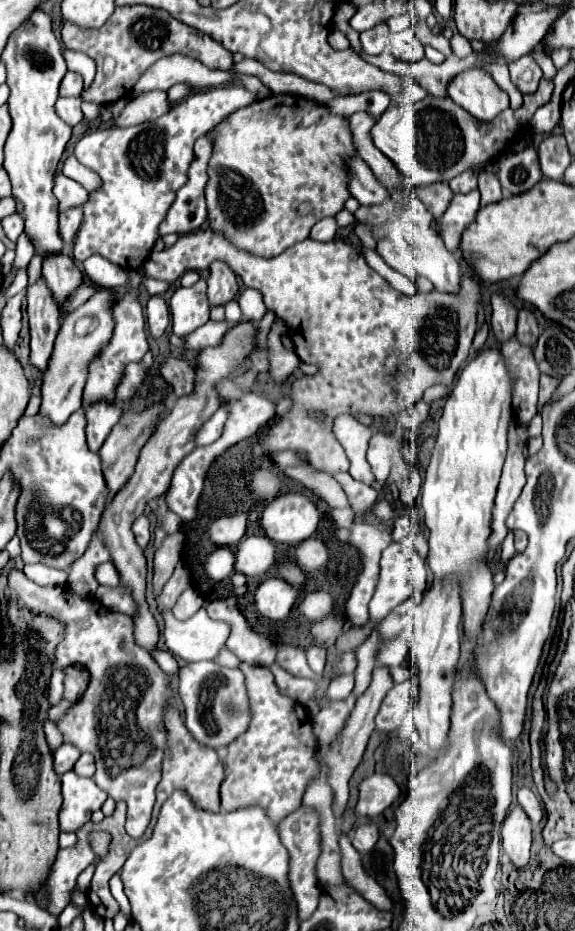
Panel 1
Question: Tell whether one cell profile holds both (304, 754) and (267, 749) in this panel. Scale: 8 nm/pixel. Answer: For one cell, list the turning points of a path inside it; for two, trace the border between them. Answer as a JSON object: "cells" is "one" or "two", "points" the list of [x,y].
{"cells":"one","points":[[294,742]]}

